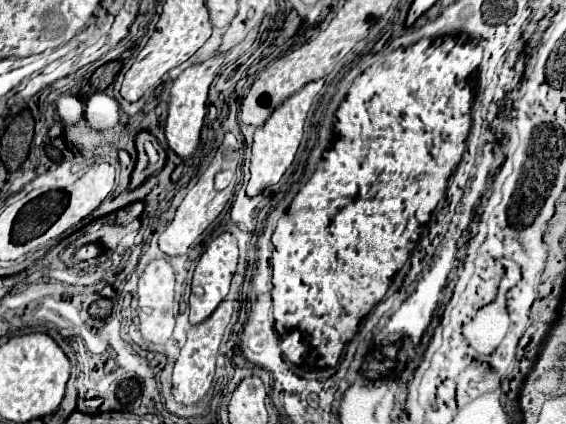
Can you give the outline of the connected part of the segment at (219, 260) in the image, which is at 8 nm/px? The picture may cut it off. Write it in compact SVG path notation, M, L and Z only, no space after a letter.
M222 233L208 245L208 249L200 257L200 261L196 265L196 271L194 271L194 277L192 277L192 291L190 291L190 323L192 325L202 323L208 315L212 315L212 311L228 295L238 257L238 243L236 243L232 233Z

